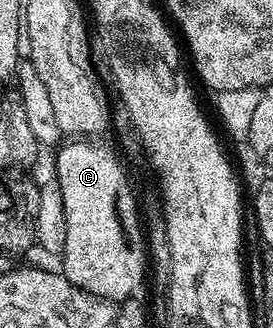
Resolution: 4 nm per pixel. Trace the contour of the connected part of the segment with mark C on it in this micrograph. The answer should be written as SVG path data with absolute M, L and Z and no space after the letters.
M69 140L56 151L58 154L55 181L63 192L63 208L67 212L67 244L60 259L60 269L65 279L83 292L107 302L120 304L138 293L137 289L145 278L145 238L141 235L137 198L129 187L129 178L125 175L120 160L107 147L100 146L97 142L100 141Z

